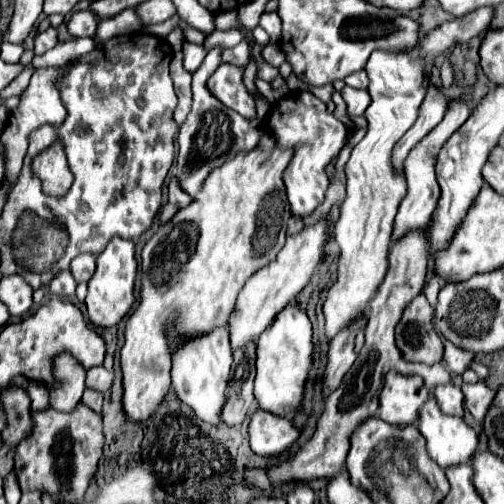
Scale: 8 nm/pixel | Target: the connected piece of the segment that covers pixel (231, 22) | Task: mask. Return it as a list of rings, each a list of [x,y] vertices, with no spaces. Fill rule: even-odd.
[[[223,12],[223,14],[217,14],[215,16],[215,28],[217,30],[229,30],[237,24],[237,12]]]

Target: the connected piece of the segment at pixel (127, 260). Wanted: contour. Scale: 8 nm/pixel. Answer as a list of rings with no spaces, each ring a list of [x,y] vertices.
[[[113,238],[103,254],[97,256],[97,270],[89,282],[89,294],[85,298],[87,316],[91,324],[97,328],[111,328],[117,326],[123,316],[131,310],[135,296],[135,278],[137,278],[137,260],[135,260],[135,244],[131,240]]]

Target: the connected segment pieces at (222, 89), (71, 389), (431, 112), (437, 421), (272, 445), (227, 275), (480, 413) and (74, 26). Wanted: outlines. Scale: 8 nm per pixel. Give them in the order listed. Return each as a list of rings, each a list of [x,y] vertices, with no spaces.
[[[223,64],[207,80],[207,88],[227,108],[235,110],[243,118],[255,118],[255,102],[247,86],[243,84],[243,72],[243,66]]]
[[[61,354],[55,360],[55,378],[59,378],[61,386],[55,390],[49,390],[51,408],[59,412],[73,412],[81,402],[81,396],[85,390],[85,370],[81,366],[75,366],[73,358],[67,358],[67,354]]]
[[[429,84],[427,88],[427,96],[423,100],[423,104],[419,106],[419,118],[415,120],[415,124],[407,130],[407,134],[395,144],[395,150],[393,150],[393,164],[395,168],[403,168],[403,162],[409,154],[409,150],[431,130],[435,128],[443,116],[445,116],[445,110],[447,110],[447,96],[439,90],[439,86],[435,84]]]
[[[429,396],[429,400],[421,406],[417,428],[419,428],[419,432],[421,432],[421,434],[425,436],[425,440],[427,440],[427,452],[429,452],[429,456],[431,456],[441,468],[469,462],[469,460],[471,460],[471,454],[477,450],[477,444],[479,444],[477,434],[473,432],[473,428],[469,428],[469,426],[465,424],[463,418],[441,412],[435,396]]]
[[[261,408],[253,412],[247,432],[251,440],[251,450],[261,456],[281,454],[299,438],[299,430],[291,424],[291,420],[275,416]]]
[[[255,146],[253,150],[249,152],[237,152],[231,160],[227,160],[223,166],[211,170],[211,174],[203,180],[201,184],[201,190],[195,194],[193,202],[185,208],[181,208],[171,222],[165,222],[159,226],[159,230],[151,236],[151,240],[145,244],[143,248],[143,266],[141,266],[141,304],[137,306],[137,310],[131,314],[131,318],[127,320],[127,326],[125,326],[125,344],[121,348],[121,370],[123,370],[123,408],[127,412],[127,416],[131,420],[147,420],[159,406],[159,402],[163,400],[163,396],[167,394],[167,390],[171,388],[171,378],[169,378],[169,370],[171,370],[171,346],[167,346],[167,338],[165,338],[165,332],[163,332],[163,324],[167,322],[169,314],[171,312],[179,312],[179,320],[177,320],[177,330],[183,336],[193,336],[193,334],[201,334],[201,332],[209,332],[213,330],[215,326],[227,326],[227,318],[231,314],[231,310],[235,308],[235,302],[237,302],[237,296],[239,292],[243,290],[247,278],[251,274],[255,274],[255,270],[263,268],[267,262],[271,262],[275,258],[275,254],[283,248],[283,242],[285,242],[285,232],[287,232],[287,222],[291,218],[291,208],[289,208],[289,202],[285,198],[285,186],[283,186],[283,170],[287,168],[287,164],[291,162],[293,158],[293,150],[283,150],[279,146],[275,146],[271,152],[263,150],[261,146]]]
[[[477,382],[477,384],[463,384],[461,386],[463,394],[465,394],[465,404],[467,410],[475,416],[477,422],[483,422],[485,412],[489,408],[489,404],[495,398],[495,392],[491,388],[485,386],[485,382]]]
[[[81,10],[77,14],[73,14],[69,20],[67,20],[67,28],[69,32],[77,38],[77,36],[87,36],[87,38],[95,38],[97,34],[97,28],[99,28],[99,22],[101,18],[91,12],[91,10]]]

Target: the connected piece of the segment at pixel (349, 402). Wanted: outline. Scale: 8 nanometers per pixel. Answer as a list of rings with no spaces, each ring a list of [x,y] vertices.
[[[431,224],[403,234],[403,238],[399,238],[391,246],[387,276],[369,304],[371,314],[365,326],[365,346],[357,356],[353,368],[347,372],[347,378],[343,378],[341,386],[327,398],[325,410],[317,422],[317,430],[313,438],[303,448],[299,448],[293,456],[273,464],[271,468],[247,468],[243,472],[243,480],[247,488],[257,488],[261,492],[267,492],[267,490],[281,488],[283,484],[289,484],[289,482],[309,482],[309,480],[329,478],[329,476],[335,476],[339,470],[343,470],[345,456],[349,450],[349,436],[355,430],[355,426],[363,422],[363,418],[375,416],[375,410],[379,406],[379,386],[383,388],[383,378],[391,368],[403,374],[419,374],[425,380],[425,386],[429,388],[429,392],[433,392],[437,386],[451,384],[451,374],[443,364],[423,366],[423,364],[403,362],[403,356],[395,346],[395,326],[401,318],[403,306],[407,306],[407,302],[411,302],[421,292],[425,282],[425,272],[429,262],[429,244],[427,244],[429,226]]]

